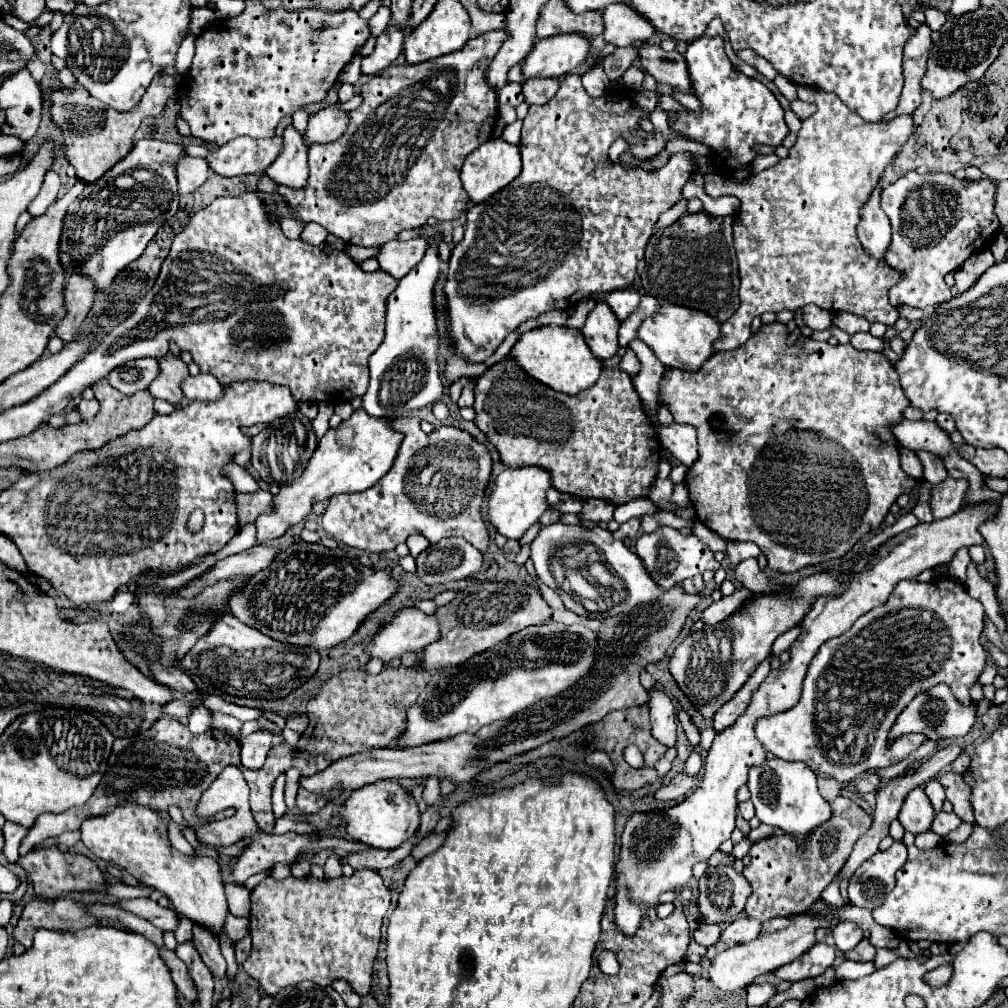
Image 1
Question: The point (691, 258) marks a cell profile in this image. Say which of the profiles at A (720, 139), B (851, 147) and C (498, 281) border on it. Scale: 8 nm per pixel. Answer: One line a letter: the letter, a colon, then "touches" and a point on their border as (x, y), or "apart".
A: apart
B: touches (737, 271)
C: touches (647, 243)

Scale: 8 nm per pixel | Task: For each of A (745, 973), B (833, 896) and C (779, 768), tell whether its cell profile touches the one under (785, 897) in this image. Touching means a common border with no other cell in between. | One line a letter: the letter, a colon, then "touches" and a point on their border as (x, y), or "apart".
A: touches (783, 916)
B: touches (825, 887)
C: touches (813, 828)

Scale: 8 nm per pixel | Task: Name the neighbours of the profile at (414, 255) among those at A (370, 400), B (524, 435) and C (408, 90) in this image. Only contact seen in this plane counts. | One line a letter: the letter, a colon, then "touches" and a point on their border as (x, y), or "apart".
A: touches (416, 263)
B: apart
C: touches (385, 242)

